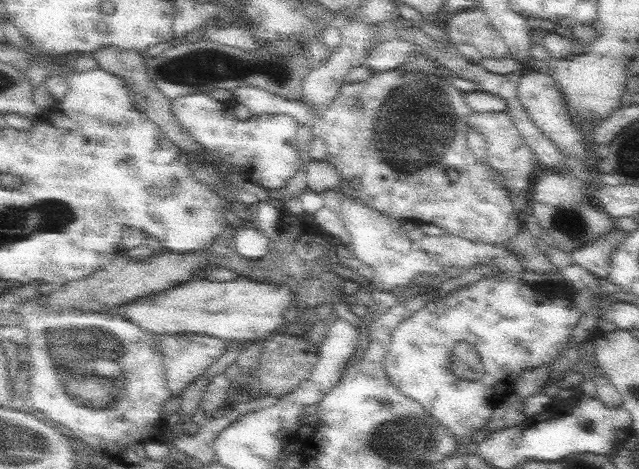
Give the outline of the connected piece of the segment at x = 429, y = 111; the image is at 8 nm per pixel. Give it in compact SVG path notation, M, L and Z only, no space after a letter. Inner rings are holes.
M399 70L399 75L393 75L393 77L395 77L395 79L391 79L391 71L373 72L365 81L341 86L339 94L337 94L333 102L327 106L327 109L321 114L321 117L315 117L313 108L309 108L301 98L297 100L287 99L281 95L273 94L266 89L261 89L260 87L251 87L251 85L241 85L241 87L239 87L239 85L237 85L237 87L233 89L233 95L250 109L253 116L291 115L291 117L294 117L295 121L297 121L298 126L311 128L313 139L320 137L325 141L328 153L324 158L339 169L342 177L341 187L337 187L337 189L333 190L327 189L321 193L324 201L323 209L333 210L337 212L337 215L341 215L341 213L339 213L339 210L341 210L341 200L343 200L343 196L347 194L349 198L357 198L367 204L367 206L371 206L375 208L375 210L399 220L401 223L405 223L407 220L417 221L423 224L432 223L442 227L445 233L449 235L463 237L475 242L507 246L510 241L512 241L513 237L517 235L521 227L518 216L519 212L515 209L513 202L511 202L509 190L506 188L503 175L493 170L493 167L489 167L485 163L477 161L474 153L469 149L467 135L471 127L468 123L468 117L471 115L472 111L471 108L467 106L465 92L451 84L451 80L439 76L437 72L424 74L423 72L419 72L419 70L415 70L403 74L403 71ZM353 179L359 179L359 181L361 181L361 186L357 189L351 187L351 181L353 181Z

